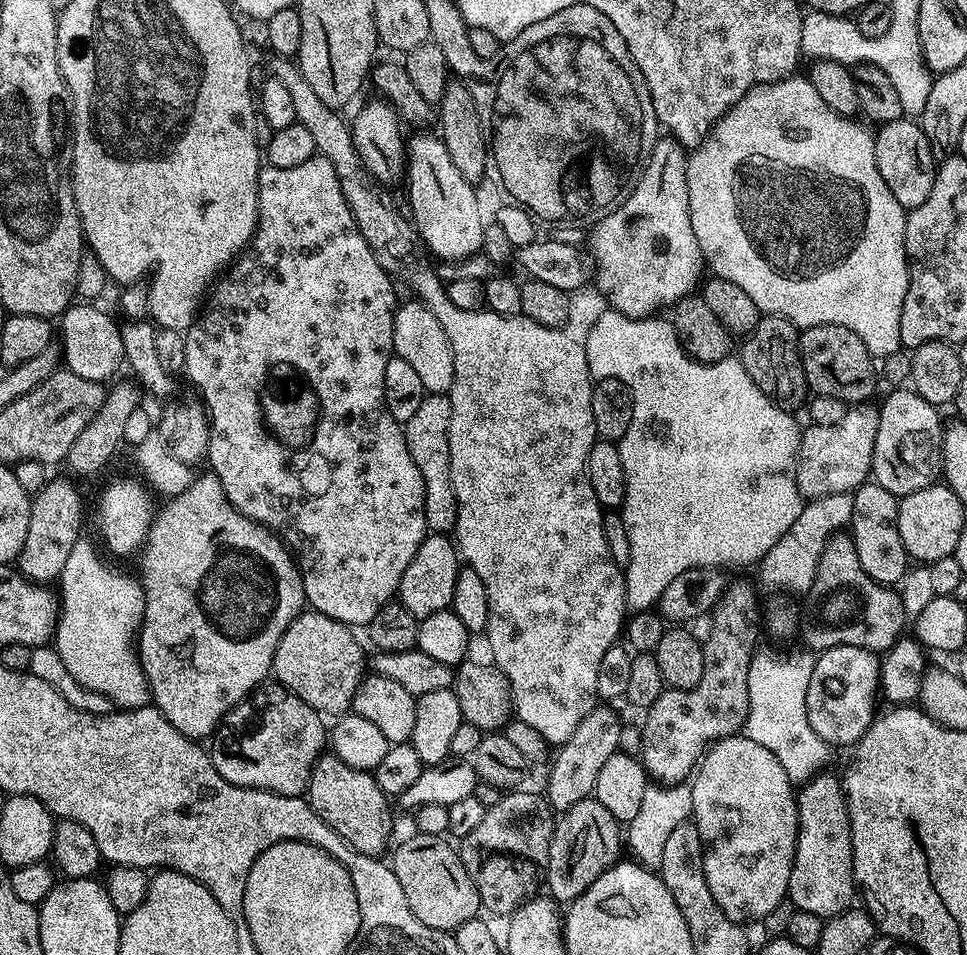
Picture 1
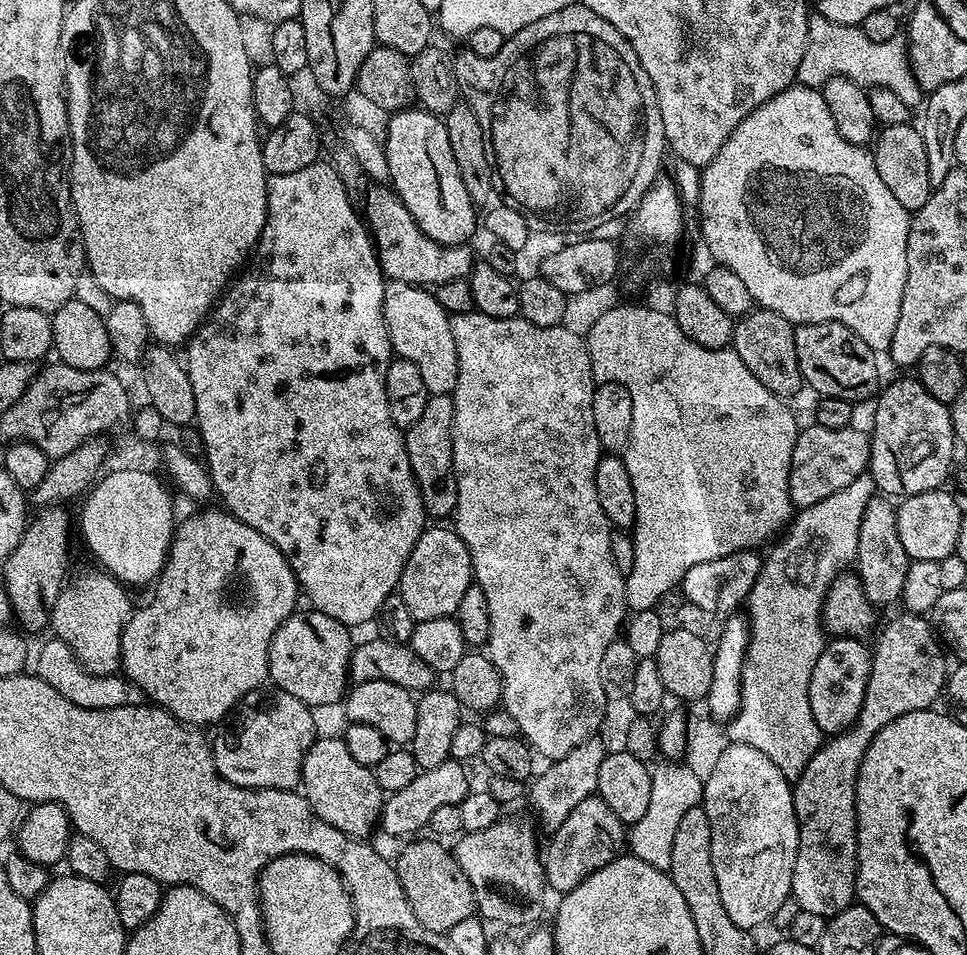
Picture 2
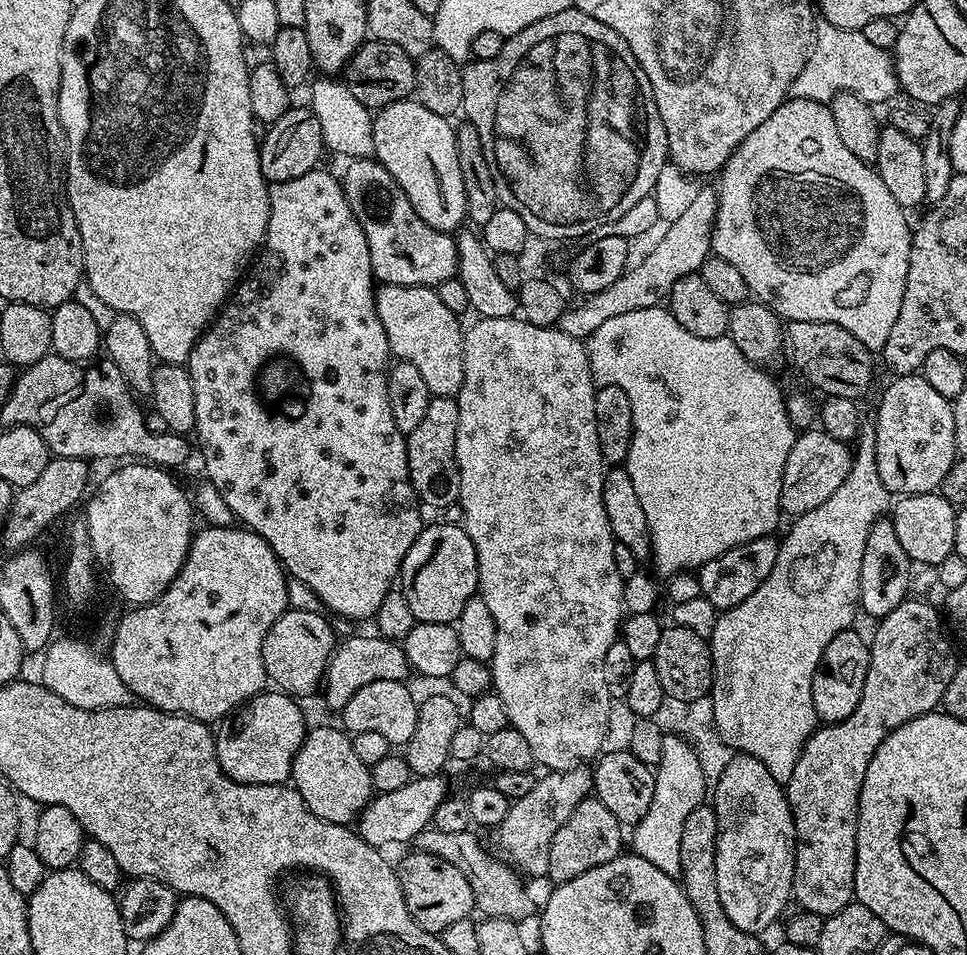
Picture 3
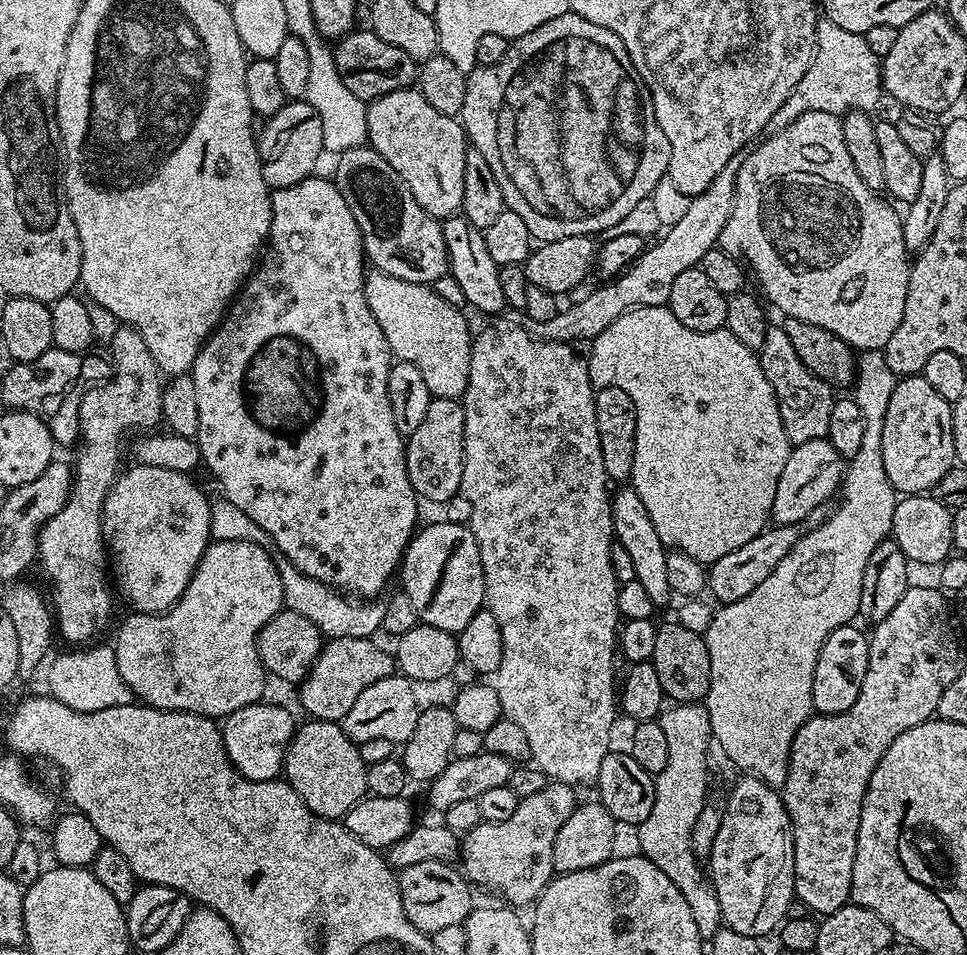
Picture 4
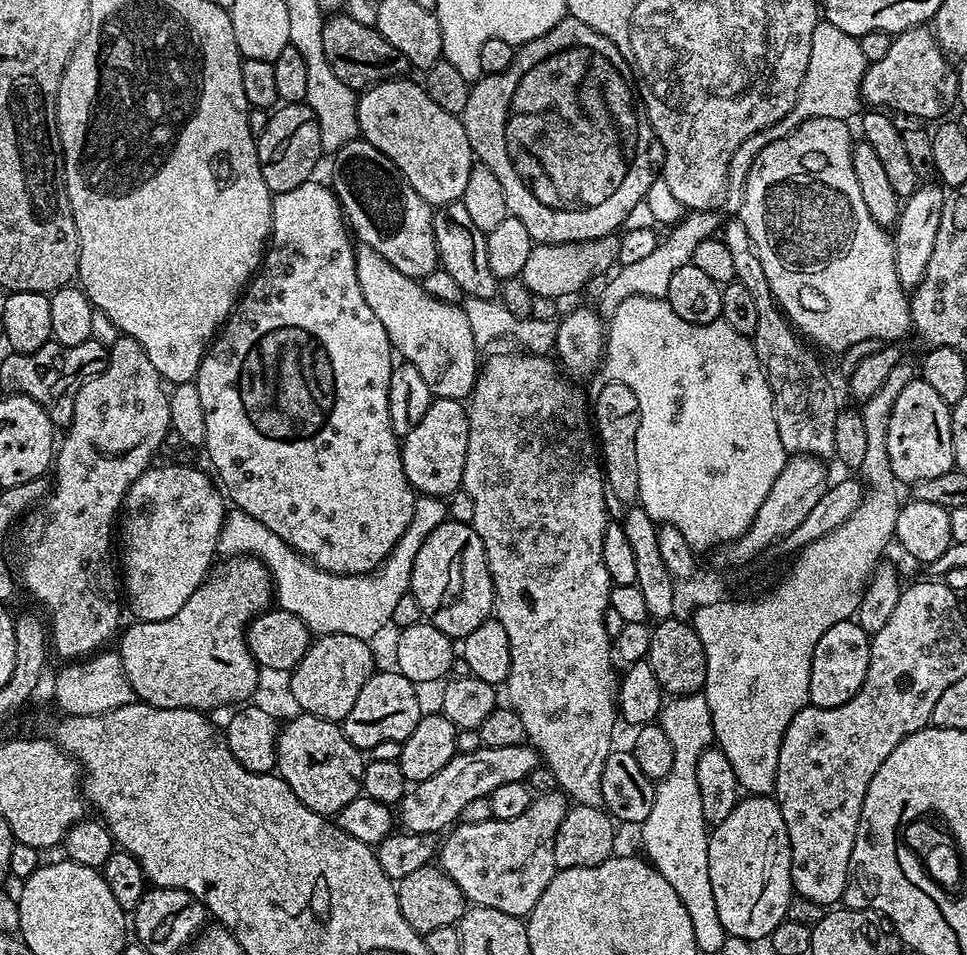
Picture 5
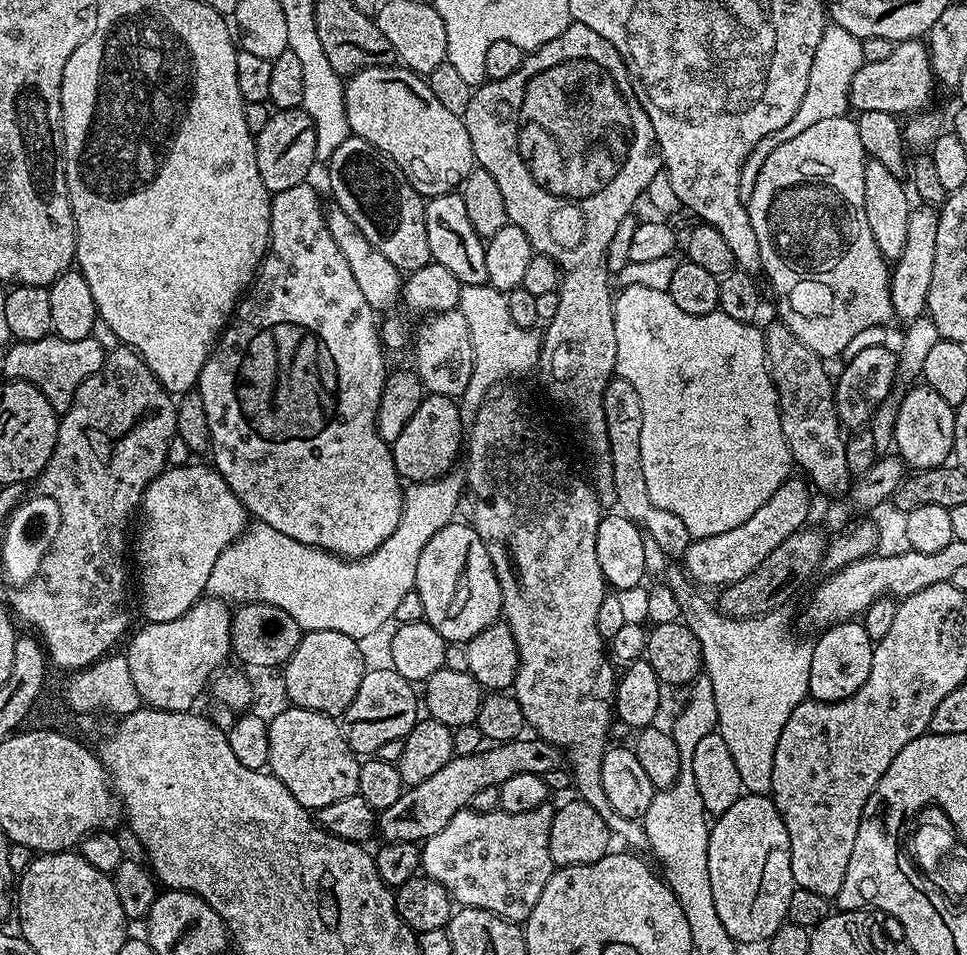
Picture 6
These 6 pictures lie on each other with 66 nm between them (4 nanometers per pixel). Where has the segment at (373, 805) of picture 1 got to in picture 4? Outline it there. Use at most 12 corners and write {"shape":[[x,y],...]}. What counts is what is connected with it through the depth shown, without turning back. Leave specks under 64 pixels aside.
{"shape":[[309,719],[283,779],[339,821],[368,795],[368,765],[339,723]]}

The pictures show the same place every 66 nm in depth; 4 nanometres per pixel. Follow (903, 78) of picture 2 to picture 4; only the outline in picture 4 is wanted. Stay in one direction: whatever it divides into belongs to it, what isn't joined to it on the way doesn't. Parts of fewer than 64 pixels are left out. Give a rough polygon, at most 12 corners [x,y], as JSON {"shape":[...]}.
{"shape":[[820,18],[802,82],[767,131],[807,112],[871,113],[881,57],[861,33]]}

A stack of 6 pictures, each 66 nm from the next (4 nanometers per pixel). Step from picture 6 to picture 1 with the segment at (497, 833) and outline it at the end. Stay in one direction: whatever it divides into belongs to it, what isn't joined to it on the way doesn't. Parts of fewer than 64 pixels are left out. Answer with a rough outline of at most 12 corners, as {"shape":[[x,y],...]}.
{"shape":[[597,706],[555,749],[546,799],[589,799],[619,749],[621,718]]}

